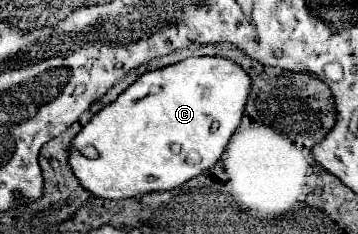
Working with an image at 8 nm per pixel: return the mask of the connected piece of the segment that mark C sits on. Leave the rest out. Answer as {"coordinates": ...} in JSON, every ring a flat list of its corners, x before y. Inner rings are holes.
{"coordinates":[[188,57,174,65,146,71,116,101,100,109,72,139,68,165,80,185,100,199,140,197,150,191,164,191,182,185,216,165,222,157,230,135,244,117,250,95,250,75,226,57],[94,147,96,157,86,157,84,149]]}

